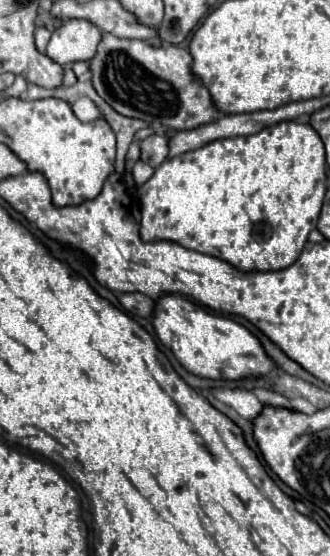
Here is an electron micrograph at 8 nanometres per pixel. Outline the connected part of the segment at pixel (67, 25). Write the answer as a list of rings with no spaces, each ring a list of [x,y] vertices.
[[[69,19],[53,35],[47,45],[47,57],[59,65],[91,61],[97,53],[103,33],[89,21]]]

